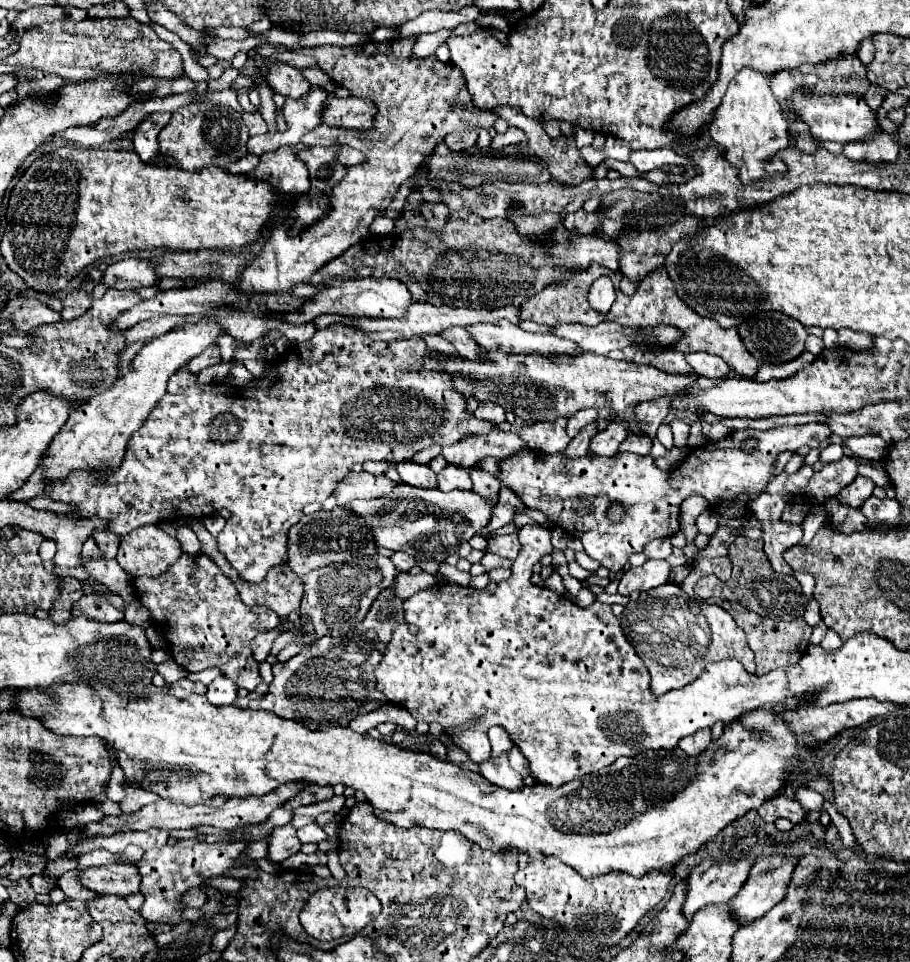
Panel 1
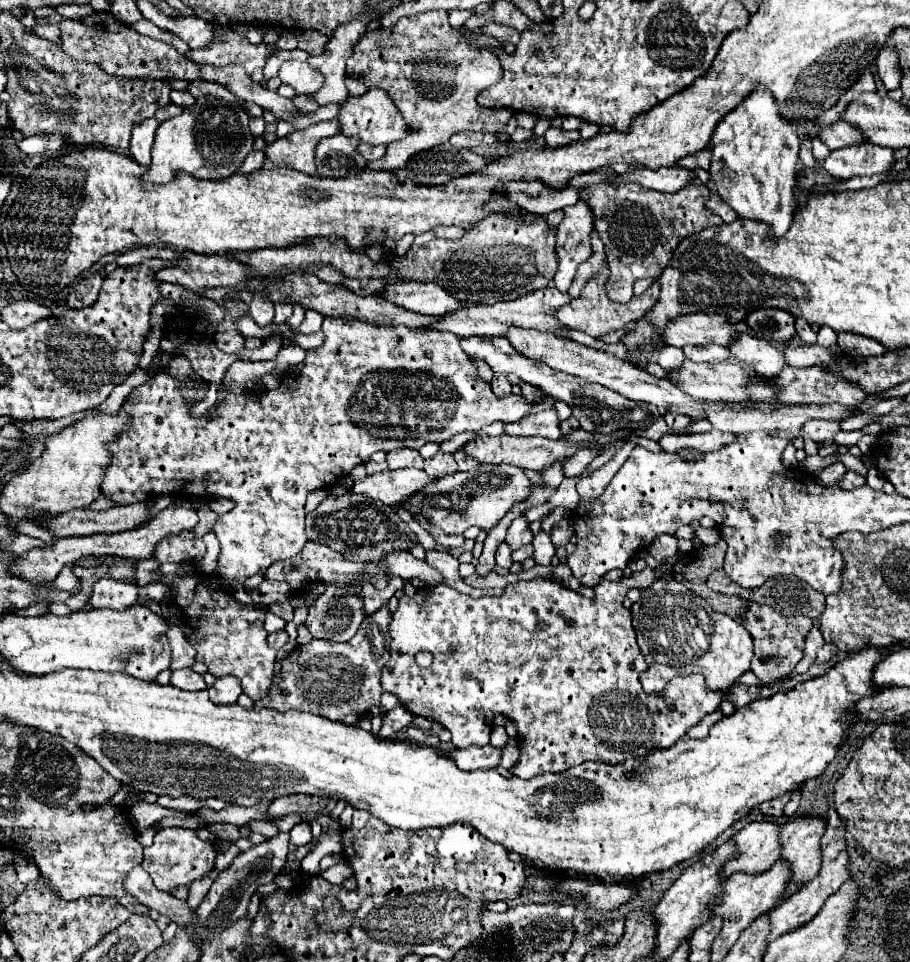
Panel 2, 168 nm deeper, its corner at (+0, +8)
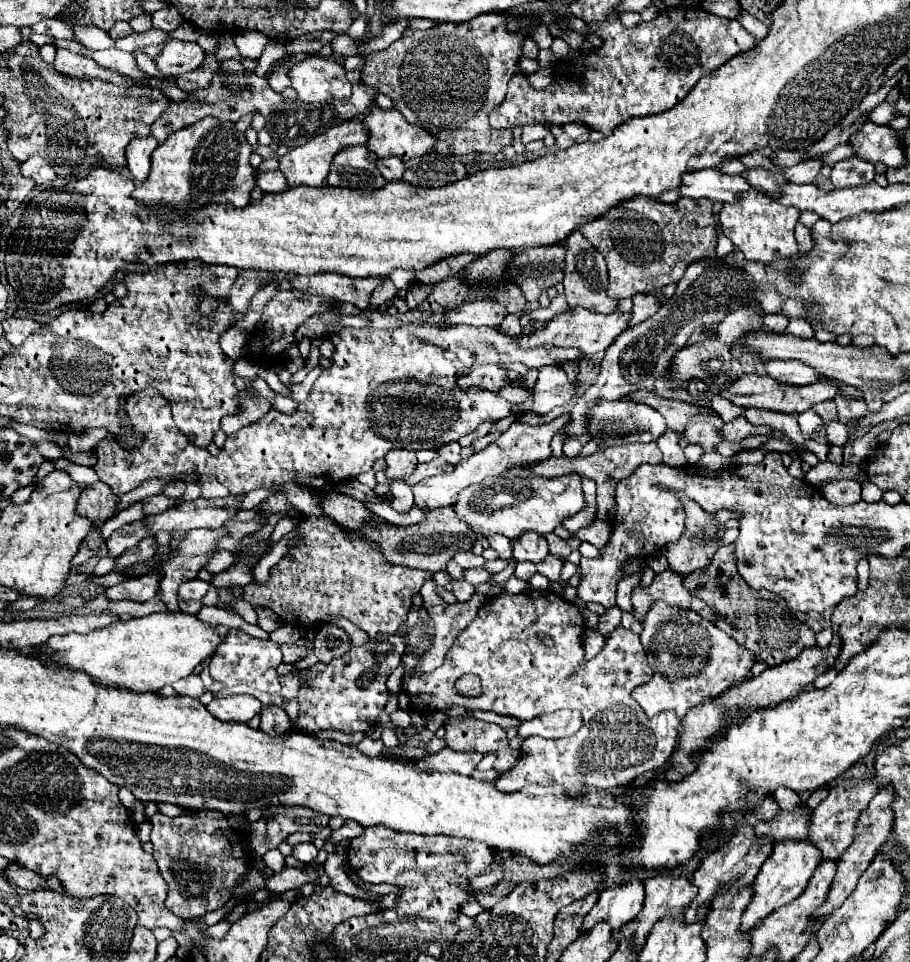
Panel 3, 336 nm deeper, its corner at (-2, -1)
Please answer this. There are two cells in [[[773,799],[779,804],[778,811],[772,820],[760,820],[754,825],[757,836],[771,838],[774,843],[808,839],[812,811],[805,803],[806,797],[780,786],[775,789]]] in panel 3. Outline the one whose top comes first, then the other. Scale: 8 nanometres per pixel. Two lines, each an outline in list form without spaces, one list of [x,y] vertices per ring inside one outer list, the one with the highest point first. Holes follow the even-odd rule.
[[[780,786],[780,788],[775,789],[773,799],[775,803],[779,804],[779,808],[790,811],[799,805],[801,796],[787,787]]]
[[[801,796],[800,803],[790,811],[778,808],[772,820],[760,820],[754,825],[754,831],[758,837],[771,838],[776,843],[781,840],[808,839],[810,832],[812,811],[805,803],[806,797]]]

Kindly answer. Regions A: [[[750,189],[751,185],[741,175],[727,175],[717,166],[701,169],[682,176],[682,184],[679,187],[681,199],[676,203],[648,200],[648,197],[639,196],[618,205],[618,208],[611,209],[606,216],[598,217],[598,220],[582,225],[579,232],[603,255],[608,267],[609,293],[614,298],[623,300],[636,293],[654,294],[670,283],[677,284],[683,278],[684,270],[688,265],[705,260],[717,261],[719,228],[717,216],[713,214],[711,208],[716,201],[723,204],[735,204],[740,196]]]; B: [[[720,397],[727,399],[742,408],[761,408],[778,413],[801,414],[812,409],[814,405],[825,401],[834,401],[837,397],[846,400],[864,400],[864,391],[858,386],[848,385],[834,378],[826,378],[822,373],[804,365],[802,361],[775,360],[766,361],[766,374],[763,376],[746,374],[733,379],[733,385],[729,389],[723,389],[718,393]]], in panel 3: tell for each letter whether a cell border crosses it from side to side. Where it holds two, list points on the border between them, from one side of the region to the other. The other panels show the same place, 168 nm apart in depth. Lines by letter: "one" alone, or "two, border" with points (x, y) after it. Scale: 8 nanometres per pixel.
A: two, border (680, 197), (704, 197), (713, 202)
B: two, border (765, 374), (773, 376), (778, 380), (790, 381), (793, 384), (812, 384), (826, 378)

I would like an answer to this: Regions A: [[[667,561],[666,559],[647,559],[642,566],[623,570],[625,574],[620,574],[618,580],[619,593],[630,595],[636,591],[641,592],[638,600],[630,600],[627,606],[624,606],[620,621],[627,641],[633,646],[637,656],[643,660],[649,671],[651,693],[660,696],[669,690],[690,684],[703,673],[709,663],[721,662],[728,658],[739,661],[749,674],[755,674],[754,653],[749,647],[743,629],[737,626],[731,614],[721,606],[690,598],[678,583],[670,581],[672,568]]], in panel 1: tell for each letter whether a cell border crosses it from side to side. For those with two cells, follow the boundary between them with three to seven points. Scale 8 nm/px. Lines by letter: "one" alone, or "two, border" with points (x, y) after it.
A: two, border (670, 581), (655, 586), (641, 592)

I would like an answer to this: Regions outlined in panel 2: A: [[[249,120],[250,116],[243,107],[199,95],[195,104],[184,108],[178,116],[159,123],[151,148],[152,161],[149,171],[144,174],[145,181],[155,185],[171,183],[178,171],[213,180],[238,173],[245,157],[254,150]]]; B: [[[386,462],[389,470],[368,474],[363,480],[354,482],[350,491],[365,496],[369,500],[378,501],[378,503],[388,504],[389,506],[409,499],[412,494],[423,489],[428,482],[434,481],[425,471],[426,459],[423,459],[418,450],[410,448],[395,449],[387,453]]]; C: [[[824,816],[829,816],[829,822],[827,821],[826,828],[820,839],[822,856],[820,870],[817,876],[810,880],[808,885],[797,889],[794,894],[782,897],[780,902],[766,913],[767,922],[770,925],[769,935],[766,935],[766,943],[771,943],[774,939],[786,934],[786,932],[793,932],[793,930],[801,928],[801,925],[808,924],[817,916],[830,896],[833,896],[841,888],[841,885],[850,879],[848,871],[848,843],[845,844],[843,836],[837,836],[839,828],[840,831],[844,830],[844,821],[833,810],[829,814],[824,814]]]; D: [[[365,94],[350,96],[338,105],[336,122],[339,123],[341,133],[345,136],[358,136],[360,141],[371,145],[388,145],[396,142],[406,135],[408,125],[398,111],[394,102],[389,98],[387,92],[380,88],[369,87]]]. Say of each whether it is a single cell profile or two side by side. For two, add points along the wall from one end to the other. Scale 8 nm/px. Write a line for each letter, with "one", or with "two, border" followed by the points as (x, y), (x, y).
A: one
B: two, border (389, 470), (409, 466), (424, 470)
C: one
D: one

